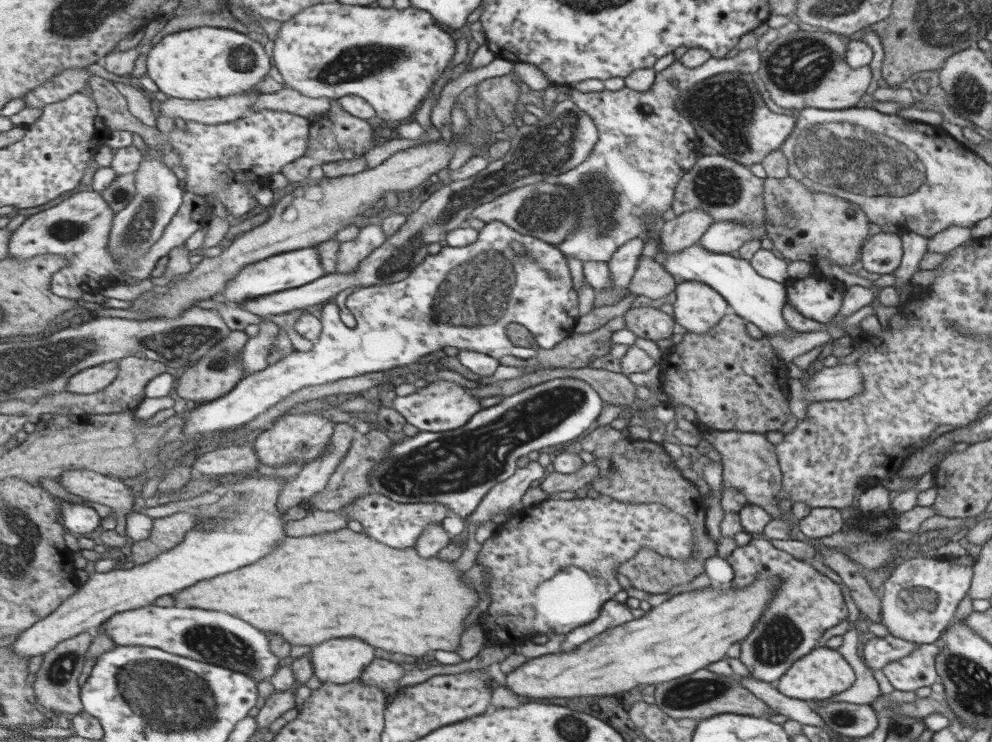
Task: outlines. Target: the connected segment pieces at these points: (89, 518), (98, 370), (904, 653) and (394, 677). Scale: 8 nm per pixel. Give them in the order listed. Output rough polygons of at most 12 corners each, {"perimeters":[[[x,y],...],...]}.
{"perimeters":[[[61,500],[62,524],[87,536],[101,524],[97,510]],[[119,361],[100,364],[70,378],[68,390],[105,390],[120,373]],[[891,635],[864,646],[867,669],[884,671],[909,658],[919,644]],[[377,658],[360,680],[394,697],[403,668]]]}

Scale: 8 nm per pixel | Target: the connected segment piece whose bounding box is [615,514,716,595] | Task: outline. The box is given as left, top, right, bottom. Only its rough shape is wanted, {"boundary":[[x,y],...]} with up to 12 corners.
{"boundary":[[703,514],[692,528],[692,551],[682,561],[649,547],[615,572],[637,595],[663,594],[703,572],[716,554]]}

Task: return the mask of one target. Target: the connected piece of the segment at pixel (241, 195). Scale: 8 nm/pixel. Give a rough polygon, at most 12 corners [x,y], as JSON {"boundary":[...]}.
{"boundary":[[262,110],[168,133],[185,172],[183,205],[145,258],[209,229],[218,201],[253,214],[307,154],[311,119]]}

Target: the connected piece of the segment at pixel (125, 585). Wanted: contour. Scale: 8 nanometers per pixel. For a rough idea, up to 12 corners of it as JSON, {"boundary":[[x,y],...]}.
{"boundary":[[246,475],[170,551],[88,573],[11,645],[44,657],[118,613],[261,560],[289,480]]}

